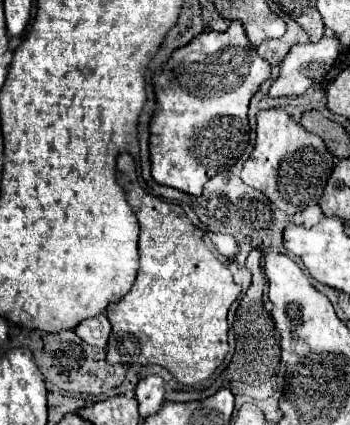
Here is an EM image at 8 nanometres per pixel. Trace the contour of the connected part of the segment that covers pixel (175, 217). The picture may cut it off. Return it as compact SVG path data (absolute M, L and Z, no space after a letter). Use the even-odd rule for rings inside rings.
M121 153L117 159L117 181L125 191L133 213L137 215L141 233L139 233L139 257L141 267L131 291L119 301L107 307L107 319L111 321L111 337L107 345L107 363L121 365L149 365L157 363L165 367L179 383L195 385L213 375L213 371L223 363L227 355L227 311L231 303L239 297L241 287L233 283L229 267L219 261L195 235L195 227L177 203L169 203L147 193L133 175L133 157Z

